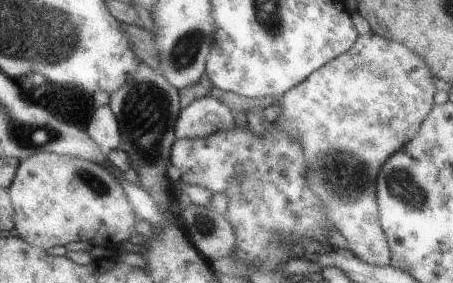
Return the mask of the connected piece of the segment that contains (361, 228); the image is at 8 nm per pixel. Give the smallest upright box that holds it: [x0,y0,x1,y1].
[272,34,435,266]

